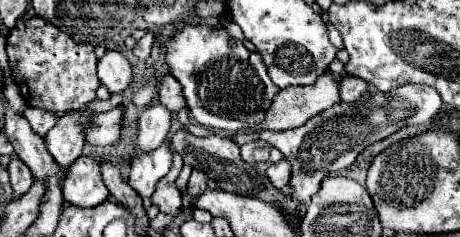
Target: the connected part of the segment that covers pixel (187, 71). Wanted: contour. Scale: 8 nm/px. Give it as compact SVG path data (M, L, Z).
M183 25L165 43L165 63L169 73L183 85L191 117L209 129L241 131L261 123L279 91L269 79L261 55L233 39L225 27Z

